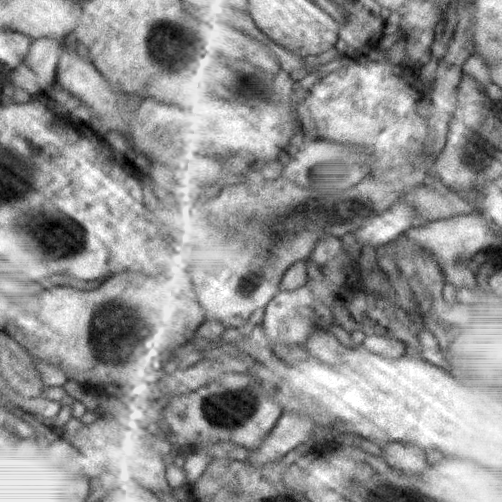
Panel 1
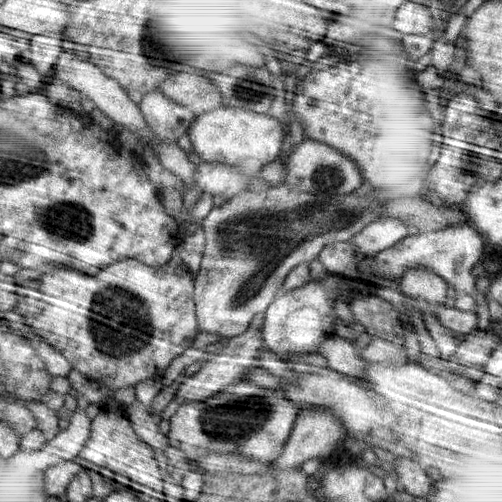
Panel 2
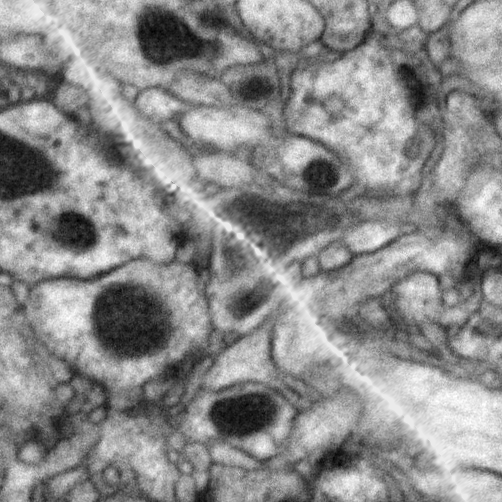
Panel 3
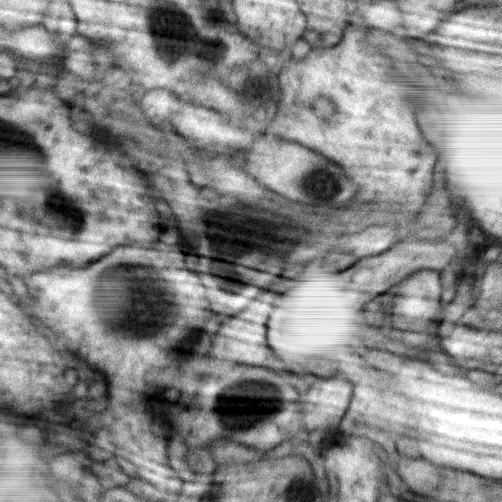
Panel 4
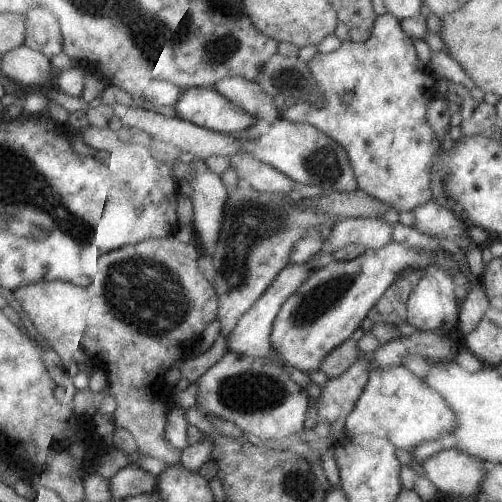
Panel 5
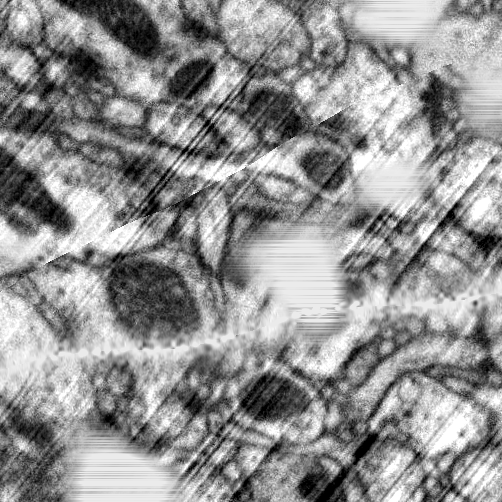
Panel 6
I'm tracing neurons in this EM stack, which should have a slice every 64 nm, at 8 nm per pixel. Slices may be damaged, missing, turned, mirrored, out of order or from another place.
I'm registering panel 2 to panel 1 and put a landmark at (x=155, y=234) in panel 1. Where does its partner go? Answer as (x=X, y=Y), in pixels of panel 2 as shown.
(x=161, y=225)

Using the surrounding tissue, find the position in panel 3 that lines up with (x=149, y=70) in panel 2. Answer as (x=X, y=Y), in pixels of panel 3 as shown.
(x=148, y=65)

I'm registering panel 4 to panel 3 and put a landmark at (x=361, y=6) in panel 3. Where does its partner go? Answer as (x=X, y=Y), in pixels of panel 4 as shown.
(x=340, y=5)

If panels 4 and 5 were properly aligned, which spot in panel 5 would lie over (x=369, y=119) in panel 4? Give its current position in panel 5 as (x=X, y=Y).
(x=383, y=108)

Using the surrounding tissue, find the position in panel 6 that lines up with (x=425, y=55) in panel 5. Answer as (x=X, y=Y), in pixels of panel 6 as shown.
(x=397, y=77)

